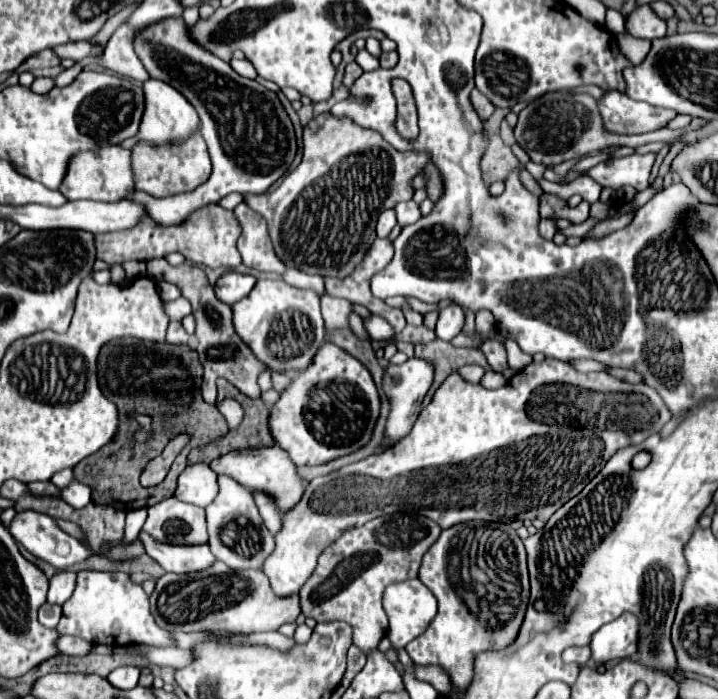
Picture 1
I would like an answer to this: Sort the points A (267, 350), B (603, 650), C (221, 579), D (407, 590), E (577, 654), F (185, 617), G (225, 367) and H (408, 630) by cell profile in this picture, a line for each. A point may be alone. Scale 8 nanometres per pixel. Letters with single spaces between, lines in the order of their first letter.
A
B
C F
D H
E
G

